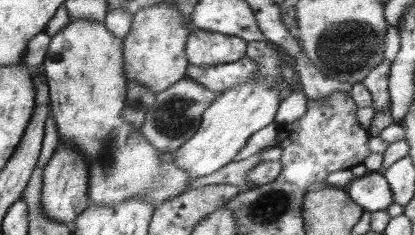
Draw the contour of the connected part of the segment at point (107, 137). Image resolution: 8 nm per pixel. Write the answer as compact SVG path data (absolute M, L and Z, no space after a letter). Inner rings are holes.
M75 19L53 38L44 65L52 91L52 113L57 120L60 142L76 145L86 153L90 163L91 205L119 206L135 198L145 198L159 208L191 190L197 177L185 171L176 158L164 162L164 153L123 117L129 94L125 39L117 37L106 23Z

